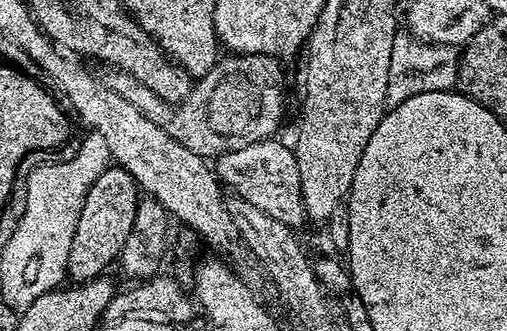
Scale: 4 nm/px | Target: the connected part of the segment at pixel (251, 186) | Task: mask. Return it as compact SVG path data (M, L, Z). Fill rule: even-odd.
M278 141L253 142L239 150L227 150L216 159L216 174L223 187L231 186L252 209L259 210L262 216L298 228L301 222L307 221L300 188L300 168L296 164L293 149Z

